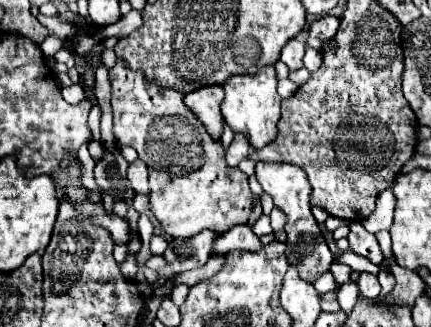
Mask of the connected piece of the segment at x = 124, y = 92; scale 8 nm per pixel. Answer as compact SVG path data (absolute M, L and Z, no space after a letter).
M122 59L110 69L112 81L112 111L114 111L114 135L120 145L134 147L138 157L150 171L150 209L160 221L162 229L174 239L192 237L204 229L224 233L238 223L246 223L252 213L256 195L248 187L248 175L238 167L226 165L226 149L218 139L212 139L204 123L186 107L180 91L150 83L142 71L134 71L124 65Z

